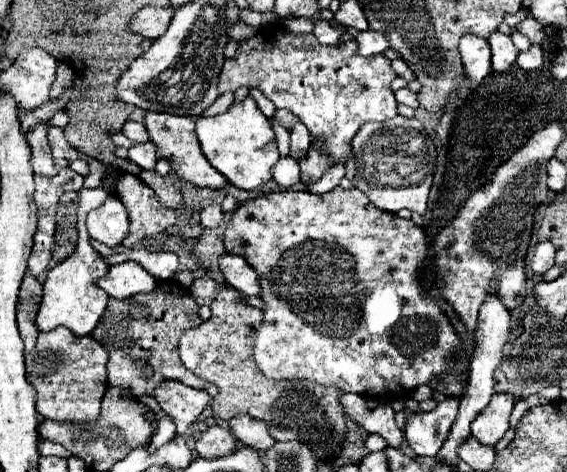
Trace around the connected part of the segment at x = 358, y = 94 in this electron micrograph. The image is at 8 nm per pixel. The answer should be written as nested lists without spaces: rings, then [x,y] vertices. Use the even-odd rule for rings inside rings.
[[[271,25],[253,33],[253,37],[239,43],[239,51],[235,57],[225,59],[221,77],[219,77],[219,93],[235,91],[239,87],[257,87],[265,93],[267,99],[273,101],[277,109],[293,111],[309,129],[313,139],[323,139],[325,149],[319,151],[309,147],[307,155],[299,159],[301,165],[301,179],[315,181],[319,179],[329,167],[337,163],[345,163],[351,153],[351,139],[359,131],[359,127],[373,119],[393,119],[397,115],[397,101],[391,91],[391,81],[397,75],[391,69],[391,61],[385,55],[363,57],[357,50],[355,40],[338,42],[335,45],[321,45],[313,33],[291,33],[283,31],[281,25]]]

